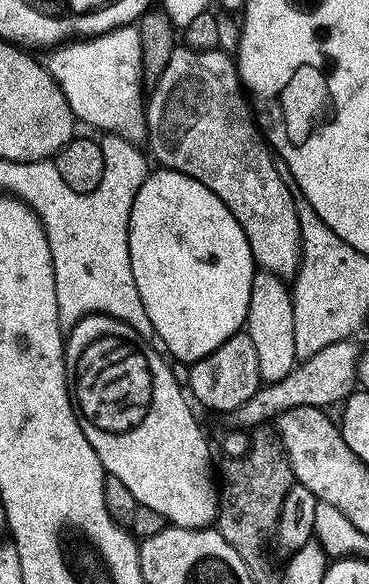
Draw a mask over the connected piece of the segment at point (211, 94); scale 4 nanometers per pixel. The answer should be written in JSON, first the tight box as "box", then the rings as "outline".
{"box":[147,45,301,277],"outline":[[[188,45],[174,46],[167,69],[163,69],[152,87],[153,96],[147,99],[150,108],[157,107],[157,120],[153,123],[152,158],[157,158],[162,168],[184,171],[195,181],[207,185],[207,189],[211,189],[211,193],[215,193],[219,201],[231,209],[235,221],[239,221],[247,237],[247,245],[251,245],[253,262],[260,270],[282,277],[296,276],[301,265],[301,234],[299,213],[295,209],[295,191],[287,182],[274,152],[265,142],[261,128],[257,126],[250,100],[241,85],[241,76],[237,73],[234,56],[230,52],[228,55],[225,49],[196,51]]]}

